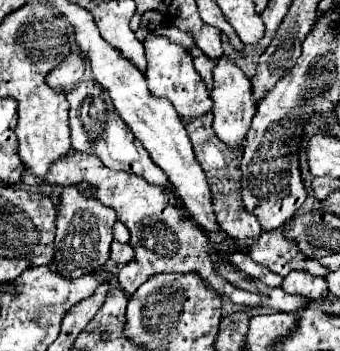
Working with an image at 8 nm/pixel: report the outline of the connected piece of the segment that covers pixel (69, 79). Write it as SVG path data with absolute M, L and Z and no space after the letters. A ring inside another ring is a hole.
M70 53L52 73L48 73L46 83L52 89L62 89L68 93L68 89L74 89L74 85L80 83L84 75L84 57L78 53Z

